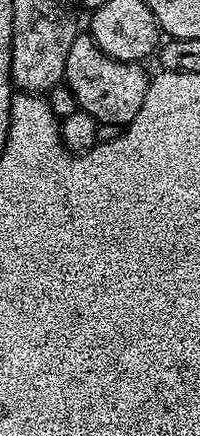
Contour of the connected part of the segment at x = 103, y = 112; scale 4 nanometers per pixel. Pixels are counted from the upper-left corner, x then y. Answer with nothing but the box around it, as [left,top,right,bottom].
[63,34,149,126]

